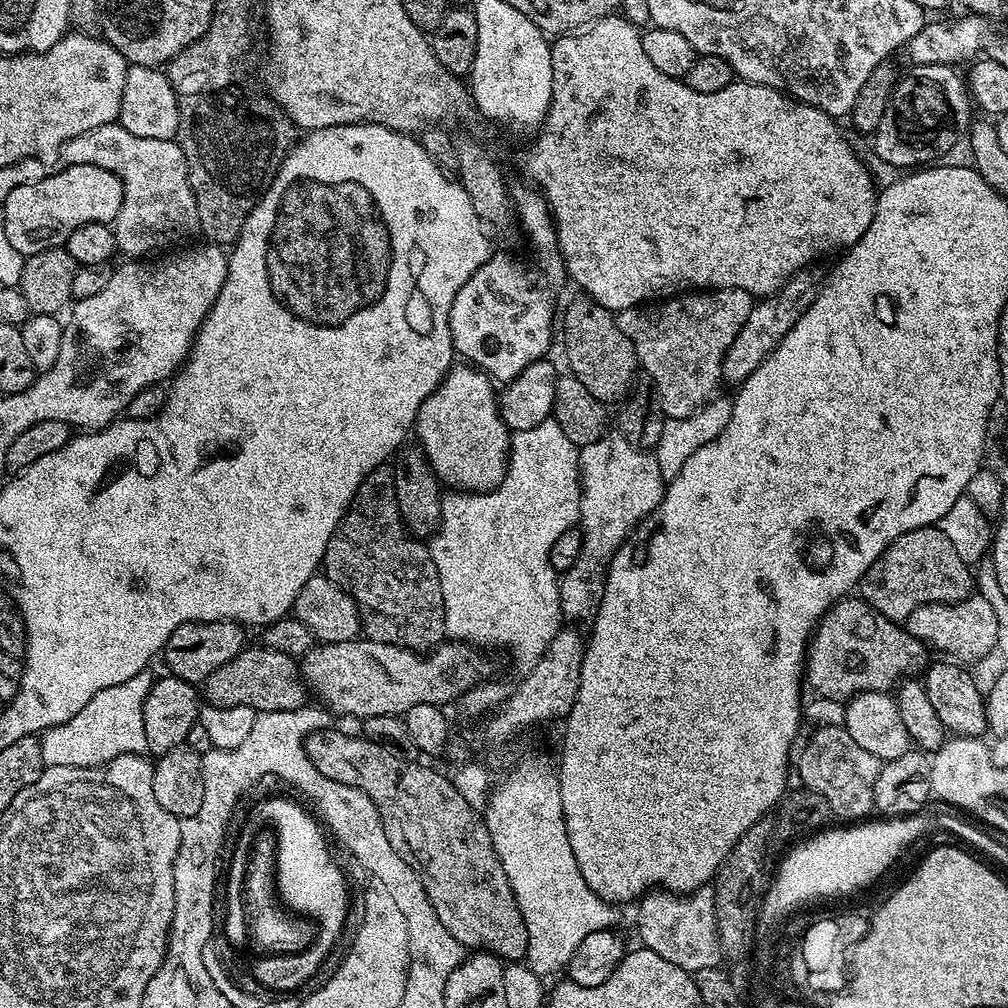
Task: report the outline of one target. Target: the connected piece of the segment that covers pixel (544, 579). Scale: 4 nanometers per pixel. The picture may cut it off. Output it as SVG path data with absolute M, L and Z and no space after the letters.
M549 418L546 422L538 422L538 426L533 426L530 430L511 433L511 452L505 478L491 492L448 490L441 495L440 526L435 532L431 533L428 549L434 558L434 566L438 566L438 578L442 582L446 633L453 641L473 646L489 644L492 648L508 648L513 662L520 667L520 670L527 670L533 668L539 662L542 654L550 646L550 642L560 633L562 627L559 596L560 581L556 568L550 562L548 555L554 546L554 542L558 542L558 534L562 534L567 528L573 527L580 515L580 451L578 445L570 442L570 438L566 438L566 434L562 434L562 426L558 426L555 419Z

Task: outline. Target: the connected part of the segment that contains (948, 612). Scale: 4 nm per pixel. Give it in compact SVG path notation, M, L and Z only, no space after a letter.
M979 594L967 596L965 600L953 604L918 606L918 610L908 615L906 627L914 639L920 640L929 649L937 648L940 654L964 666L972 666L975 660L984 660L996 652L998 618L990 602L986 602L986 598Z

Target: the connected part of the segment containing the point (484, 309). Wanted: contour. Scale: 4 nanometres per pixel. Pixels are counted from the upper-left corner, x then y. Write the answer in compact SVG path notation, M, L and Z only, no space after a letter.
M531 187L528 188L515 193L514 212L518 217L518 224L524 227L524 232L528 235L528 244L536 255L536 265L525 271L518 268L510 257L493 255L482 266L478 266L478 270L474 270L470 278L466 278L466 286L458 290L448 315L455 355L465 356L463 359L469 365L487 373L496 382L518 378L518 374L522 374L526 366L545 359L549 355L548 347L552 344L552 327L555 324L557 327L558 324L558 308L556 312L552 292L547 288L548 280L556 280L562 276L562 257L556 246L556 223L552 220L552 213L548 211L548 203L544 197Z

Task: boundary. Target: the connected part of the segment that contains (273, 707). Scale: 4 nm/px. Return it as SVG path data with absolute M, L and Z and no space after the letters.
M248 646L202 681L202 696L214 707L250 707L257 713L303 708L307 701L304 699L309 699L310 693L300 675L300 665L293 657L273 648Z

